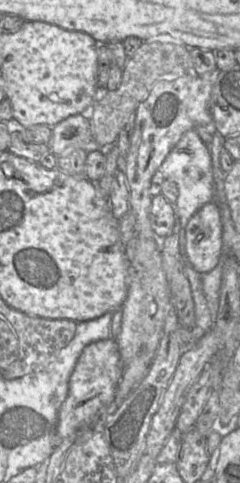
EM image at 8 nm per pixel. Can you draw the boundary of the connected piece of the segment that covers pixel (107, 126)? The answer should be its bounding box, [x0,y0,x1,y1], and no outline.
[87,42,197,149]

